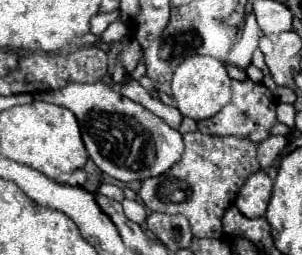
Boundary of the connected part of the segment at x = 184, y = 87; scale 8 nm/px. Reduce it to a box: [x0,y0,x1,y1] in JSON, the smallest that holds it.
[172,55,232,121]

